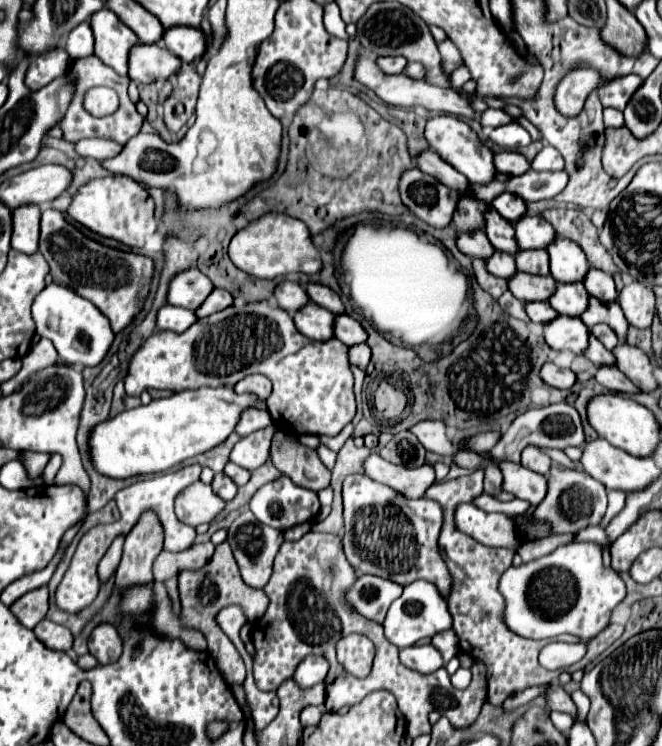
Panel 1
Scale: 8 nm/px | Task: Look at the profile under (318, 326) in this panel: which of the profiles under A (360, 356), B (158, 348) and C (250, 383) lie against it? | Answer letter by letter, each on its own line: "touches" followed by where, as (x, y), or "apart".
A: apart
B: touches (305, 334)
C: apart

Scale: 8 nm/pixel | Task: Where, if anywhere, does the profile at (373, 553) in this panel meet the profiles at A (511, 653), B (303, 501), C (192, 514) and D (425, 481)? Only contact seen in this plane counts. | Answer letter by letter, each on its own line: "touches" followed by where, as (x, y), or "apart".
A: touches (437, 542)
B: apart
C: apart
D: touches (391, 488)

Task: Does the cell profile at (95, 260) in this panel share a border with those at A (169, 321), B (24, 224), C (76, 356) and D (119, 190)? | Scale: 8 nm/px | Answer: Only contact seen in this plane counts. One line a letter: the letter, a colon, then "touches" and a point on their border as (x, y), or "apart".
A: apart
B: touches (39, 229)
C: touches (90, 302)
D: touches (72, 220)

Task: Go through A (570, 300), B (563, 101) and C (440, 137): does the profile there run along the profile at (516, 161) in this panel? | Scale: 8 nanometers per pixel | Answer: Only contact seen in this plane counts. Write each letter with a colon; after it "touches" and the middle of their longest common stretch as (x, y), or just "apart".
A: apart
B: apart
C: touches (493, 163)

